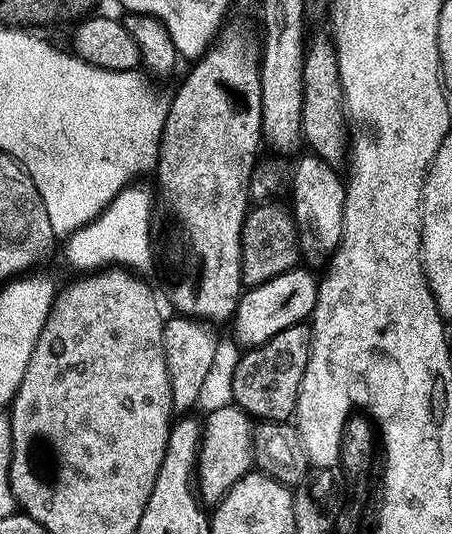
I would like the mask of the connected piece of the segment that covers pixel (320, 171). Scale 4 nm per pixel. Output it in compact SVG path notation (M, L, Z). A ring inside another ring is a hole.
M313 153L300 158L292 169L292 211L296 220L297 243L306 260L325 258L339 246L345 191L333 166Z

